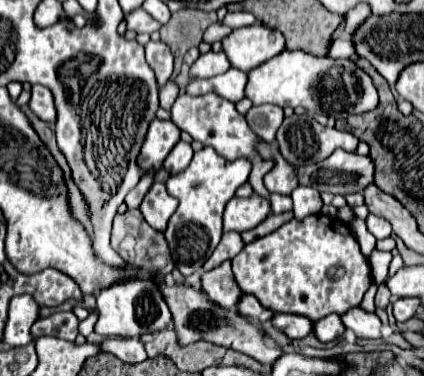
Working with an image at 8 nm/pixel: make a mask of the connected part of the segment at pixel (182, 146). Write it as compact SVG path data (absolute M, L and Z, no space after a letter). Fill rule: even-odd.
M179 141L175 145L175 149L171 149L171 153L165 157L163 169L167 169L171 175L175 175L175 173L183 171L191 163L191 157L193 157L191 145L185 143L185 141Z

